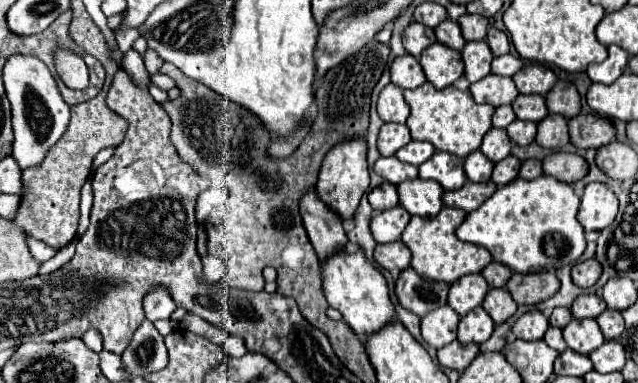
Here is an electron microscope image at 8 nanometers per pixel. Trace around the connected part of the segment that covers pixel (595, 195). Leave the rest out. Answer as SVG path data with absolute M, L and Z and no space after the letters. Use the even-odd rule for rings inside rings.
M590 182L584 190L582 204L578 210L578 220L584 230L604 230L608 228L618 212L616 194L600 182Z

